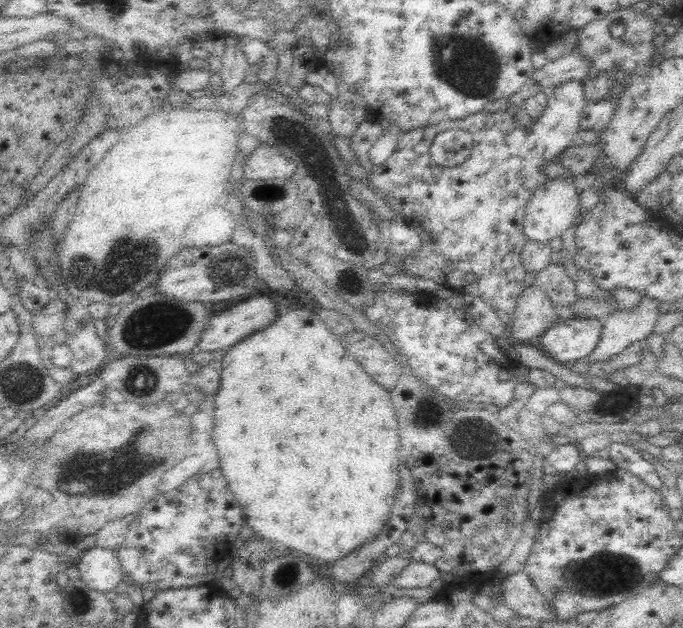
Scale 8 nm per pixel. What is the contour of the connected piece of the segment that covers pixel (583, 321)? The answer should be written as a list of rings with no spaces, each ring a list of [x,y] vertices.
[[[566,314],[560,321],[550,325],[535,342],[550,358],[565,365],[579,367],[598,344],[602,329],[603,323],[598,319]]]

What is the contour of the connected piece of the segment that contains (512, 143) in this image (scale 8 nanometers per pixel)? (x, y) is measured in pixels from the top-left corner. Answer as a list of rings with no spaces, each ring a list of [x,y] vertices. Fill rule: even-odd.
[[[568,80],[548,91],[547,107],[536,120],[530,121],[531,126],[528,128],[522,126],[522,121],[514,120],[514,116],[502,113],[499,106],[491,107],[463,119],[402,132],[394,153],[385,164],[380,165],[370,161],[369,149],[384,134],[385,124],[378,120],[371,122],[361,115],[358,130],[350,136],[346,149],[360,161],[360,172],[377,197],[396,209],[420,235],[422,246],[418,251],[418,258],[434,258],[434,262],[402,262],[401,266],[392,260],[390,266],[395,271],[397,280],[410,285],[426,286],[449,295],[463,292],[480,297],[494,309],[503,324],[503,331],[508,328],[514,320],[518,296],[524,292],[529,276],[521,264],[521,252],[528,239],[522,231],[525,209],[536,188],[548,179],[543,172],[543,165],[556,161],[562,152],[573,145],[574,136],[581,130],[580,113],[587,104],[583,81]],[[450,128],[460,128],[469,133],[469,158],[457,166],[440,167],[432,161],[431,144],[440,132]]]

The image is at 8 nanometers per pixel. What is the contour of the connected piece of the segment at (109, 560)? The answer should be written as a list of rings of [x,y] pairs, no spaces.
[[[98,545],[83,551],[73,575],[79,577],[90,587],[110,594],[123,580],[123,570],[112,549]]]

